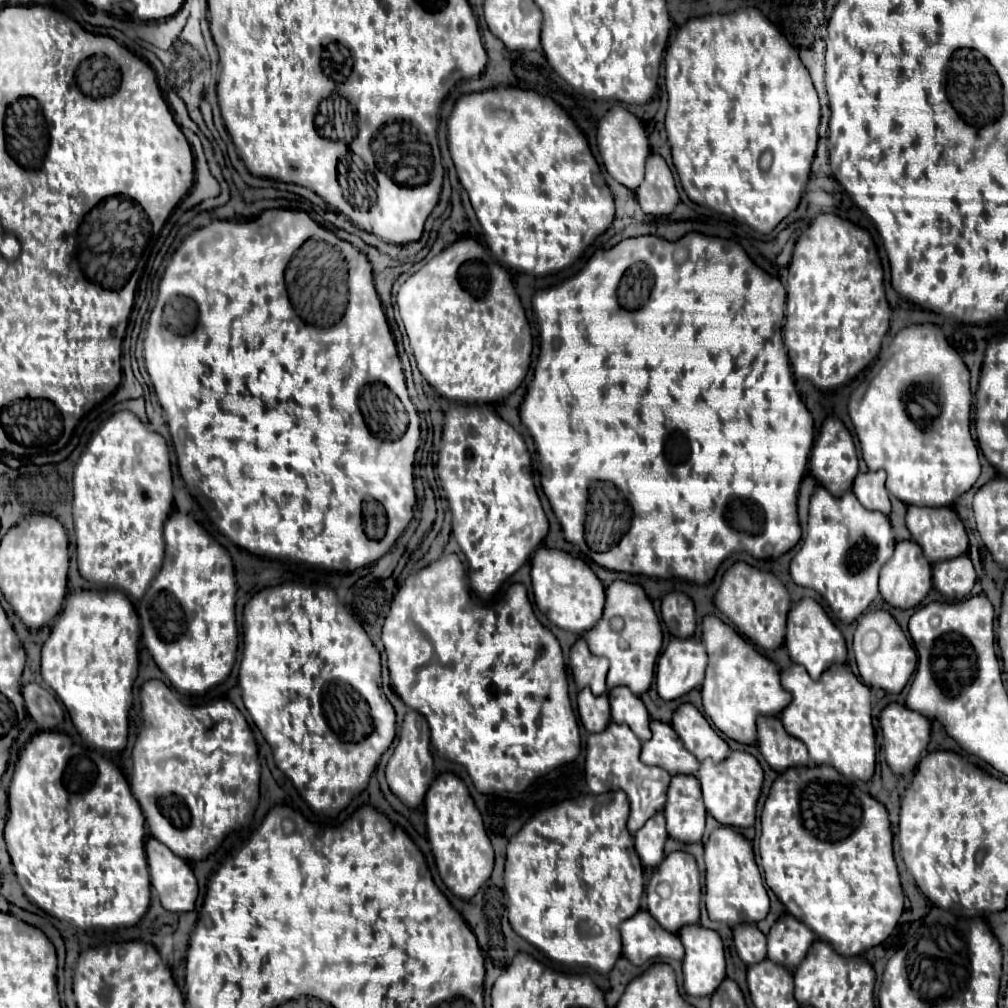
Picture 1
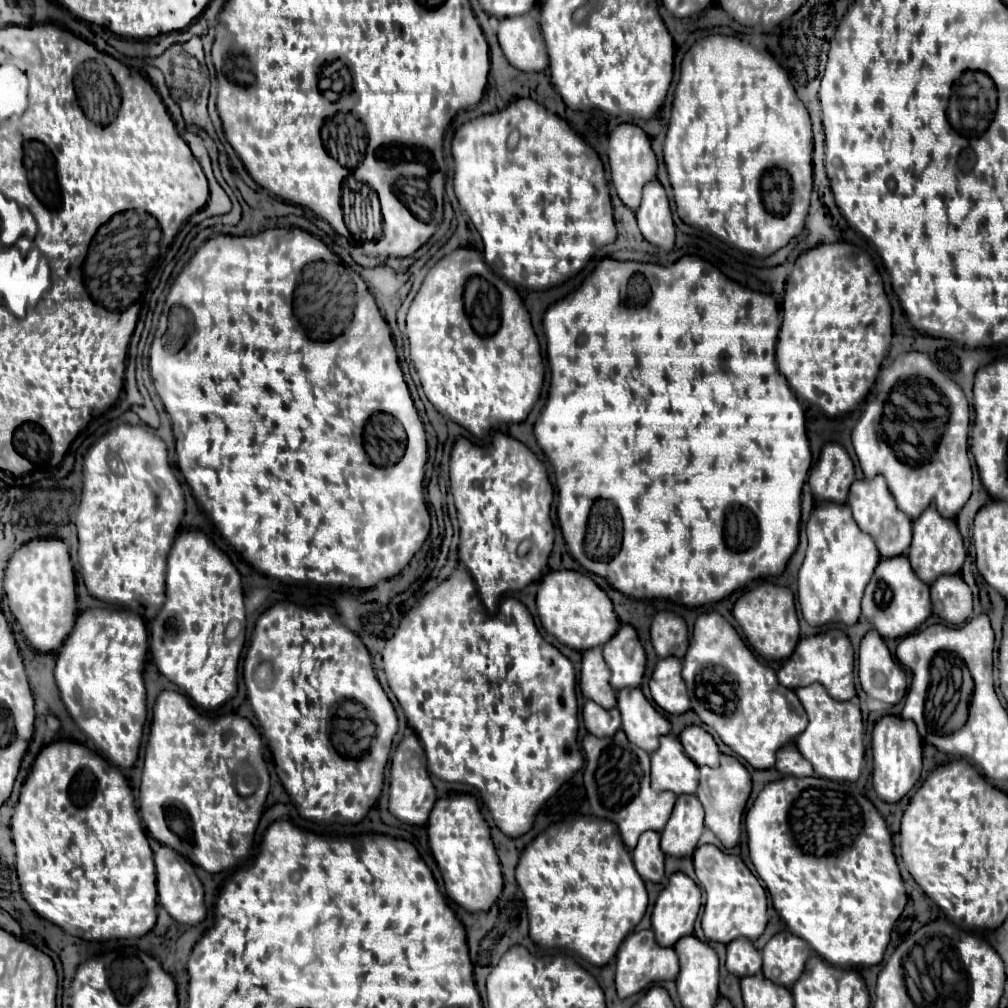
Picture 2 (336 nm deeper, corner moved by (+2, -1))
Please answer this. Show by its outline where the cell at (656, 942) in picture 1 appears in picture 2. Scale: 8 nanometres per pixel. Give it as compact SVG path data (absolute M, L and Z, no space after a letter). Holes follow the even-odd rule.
M640 930L632 932L620 946L616 956L616 994L618 998L628 998L646 986L662 980L674 980L678 976L678 960L674 948L662 948L654 940L652 930Z

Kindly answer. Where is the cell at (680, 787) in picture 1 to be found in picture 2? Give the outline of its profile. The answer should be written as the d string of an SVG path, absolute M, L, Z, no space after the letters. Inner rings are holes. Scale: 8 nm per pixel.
M684 794L676 800L674 812L662 830L662 848L666 856L692 856L704 830L704 808L696 796Z

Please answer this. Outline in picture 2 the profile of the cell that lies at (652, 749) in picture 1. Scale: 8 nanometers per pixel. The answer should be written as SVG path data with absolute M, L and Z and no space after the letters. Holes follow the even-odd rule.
M672 734L660 738L660 748L650 756L652 758L652 790L670 790L676 796L680 794L694 794L696 792L696 780L700 776L698 766L684 754L684 748L680 740Z

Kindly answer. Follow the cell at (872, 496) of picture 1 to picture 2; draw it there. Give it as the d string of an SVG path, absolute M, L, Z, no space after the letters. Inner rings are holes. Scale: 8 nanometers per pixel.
M876 476L872 480L854 480L848 494L848 506L852 508L854 520L858 522L860 530L870 534L872 540L876 542L882 558L902 556L908 550L908 544L912 540L912 520L896 508L896 502L888 492L888 486L882 476Z

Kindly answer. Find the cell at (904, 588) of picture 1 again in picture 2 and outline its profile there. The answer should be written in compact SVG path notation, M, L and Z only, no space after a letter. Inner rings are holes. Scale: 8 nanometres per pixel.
M906 556L880 560L864 590L862 616L878 630L882 638L906 636L930 616L930 588L912 572Z

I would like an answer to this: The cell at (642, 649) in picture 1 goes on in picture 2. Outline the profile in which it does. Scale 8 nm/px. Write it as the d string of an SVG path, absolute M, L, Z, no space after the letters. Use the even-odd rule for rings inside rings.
M622 624L602 650L610 668L612 688L638 688L646 668L646 654L636 636L636 630L630 624Z

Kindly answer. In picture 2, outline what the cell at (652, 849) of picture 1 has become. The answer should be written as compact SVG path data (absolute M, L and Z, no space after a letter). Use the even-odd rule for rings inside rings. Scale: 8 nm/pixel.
M644 832L638 840L638 846L632 850L632 862L642 876L642 880L660 882L664 878L664 852L660 850L660 834Z

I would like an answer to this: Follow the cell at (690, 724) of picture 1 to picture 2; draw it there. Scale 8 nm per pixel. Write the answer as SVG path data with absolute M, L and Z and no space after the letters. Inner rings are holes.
M700 726L684 728L680 734L680 742L682 742L688 758L692 762L696 762L698 766L714 768L718 764L718 758L720 758L718 744L704 728L700 728Z

